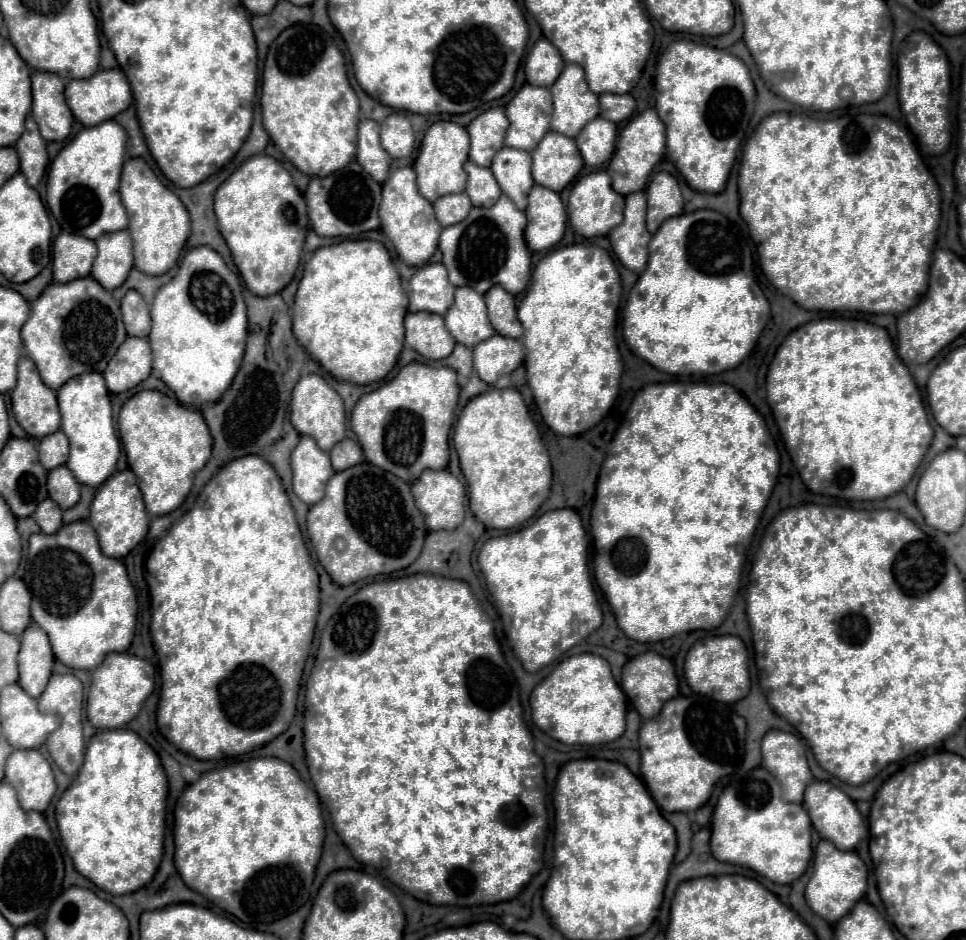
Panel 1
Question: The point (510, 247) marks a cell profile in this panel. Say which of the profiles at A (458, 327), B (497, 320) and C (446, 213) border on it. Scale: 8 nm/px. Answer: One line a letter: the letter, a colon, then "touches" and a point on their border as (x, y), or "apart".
A: touches (470, 287)
B: touches (503, 289)
C: touches (458, 221)

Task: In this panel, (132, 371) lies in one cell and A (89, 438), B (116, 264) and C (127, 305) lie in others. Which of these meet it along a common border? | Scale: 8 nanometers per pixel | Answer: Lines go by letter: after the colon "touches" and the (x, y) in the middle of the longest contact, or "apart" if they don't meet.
A: touches (105, 384)
B: apart
C: touches (136, 336)

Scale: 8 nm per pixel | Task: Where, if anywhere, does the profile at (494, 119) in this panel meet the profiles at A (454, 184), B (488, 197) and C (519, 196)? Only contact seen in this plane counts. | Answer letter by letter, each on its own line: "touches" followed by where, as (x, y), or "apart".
A: touches (469, 141)
B: touches (477, 164)
C: touches (494, 155)

